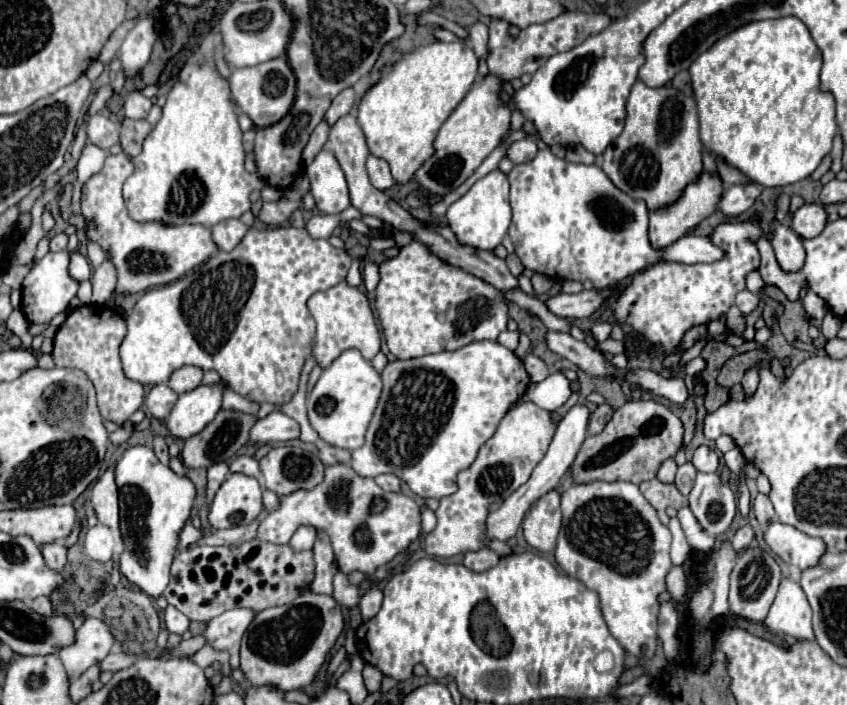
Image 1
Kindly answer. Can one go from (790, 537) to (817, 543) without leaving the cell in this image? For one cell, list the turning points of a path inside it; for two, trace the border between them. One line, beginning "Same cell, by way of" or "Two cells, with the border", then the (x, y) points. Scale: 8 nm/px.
Same cell, by way of (808, 551)

